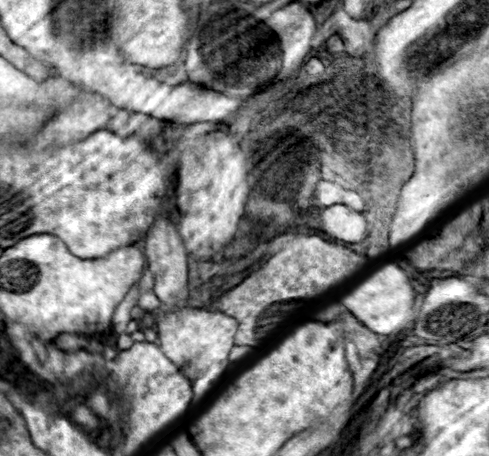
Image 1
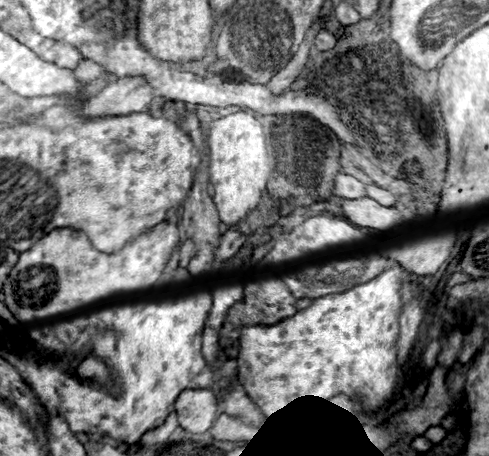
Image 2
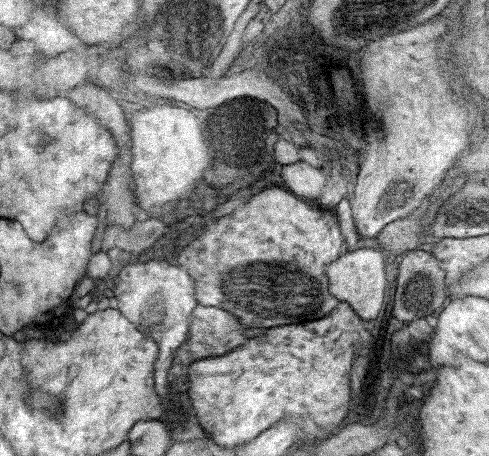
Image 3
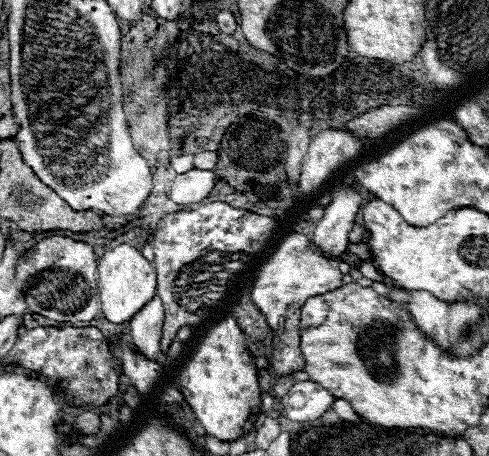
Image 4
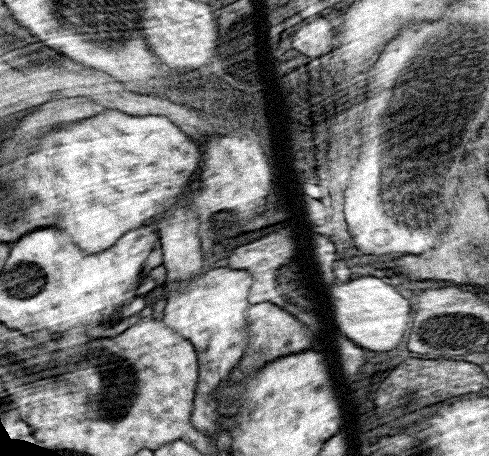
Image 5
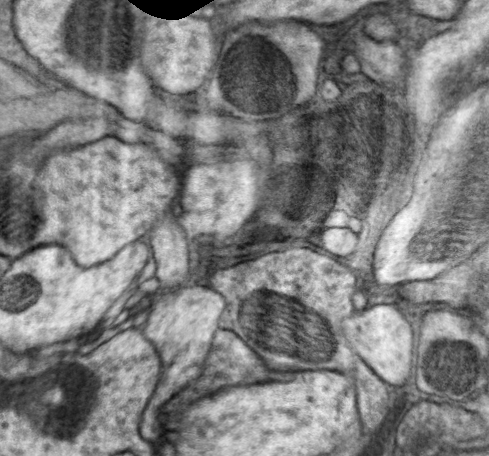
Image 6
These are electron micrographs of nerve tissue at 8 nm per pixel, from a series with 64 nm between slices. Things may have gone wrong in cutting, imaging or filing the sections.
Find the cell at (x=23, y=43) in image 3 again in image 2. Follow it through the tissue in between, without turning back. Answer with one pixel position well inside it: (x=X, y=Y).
(x=88, y=72)

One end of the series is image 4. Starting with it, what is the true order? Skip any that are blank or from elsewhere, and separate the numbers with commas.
4, 5, 6, 1, 2, 3

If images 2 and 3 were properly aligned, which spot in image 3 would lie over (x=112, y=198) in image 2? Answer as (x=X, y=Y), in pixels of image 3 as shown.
(x=37, y=191)

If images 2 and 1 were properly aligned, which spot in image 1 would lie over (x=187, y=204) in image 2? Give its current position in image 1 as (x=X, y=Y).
(x=151, y=230)

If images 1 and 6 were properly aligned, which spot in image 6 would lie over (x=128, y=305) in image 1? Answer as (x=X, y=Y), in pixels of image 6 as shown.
(x=125, y=297)

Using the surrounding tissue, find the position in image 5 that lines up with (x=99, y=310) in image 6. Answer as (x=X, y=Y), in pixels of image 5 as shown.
(x=112, y=296)

